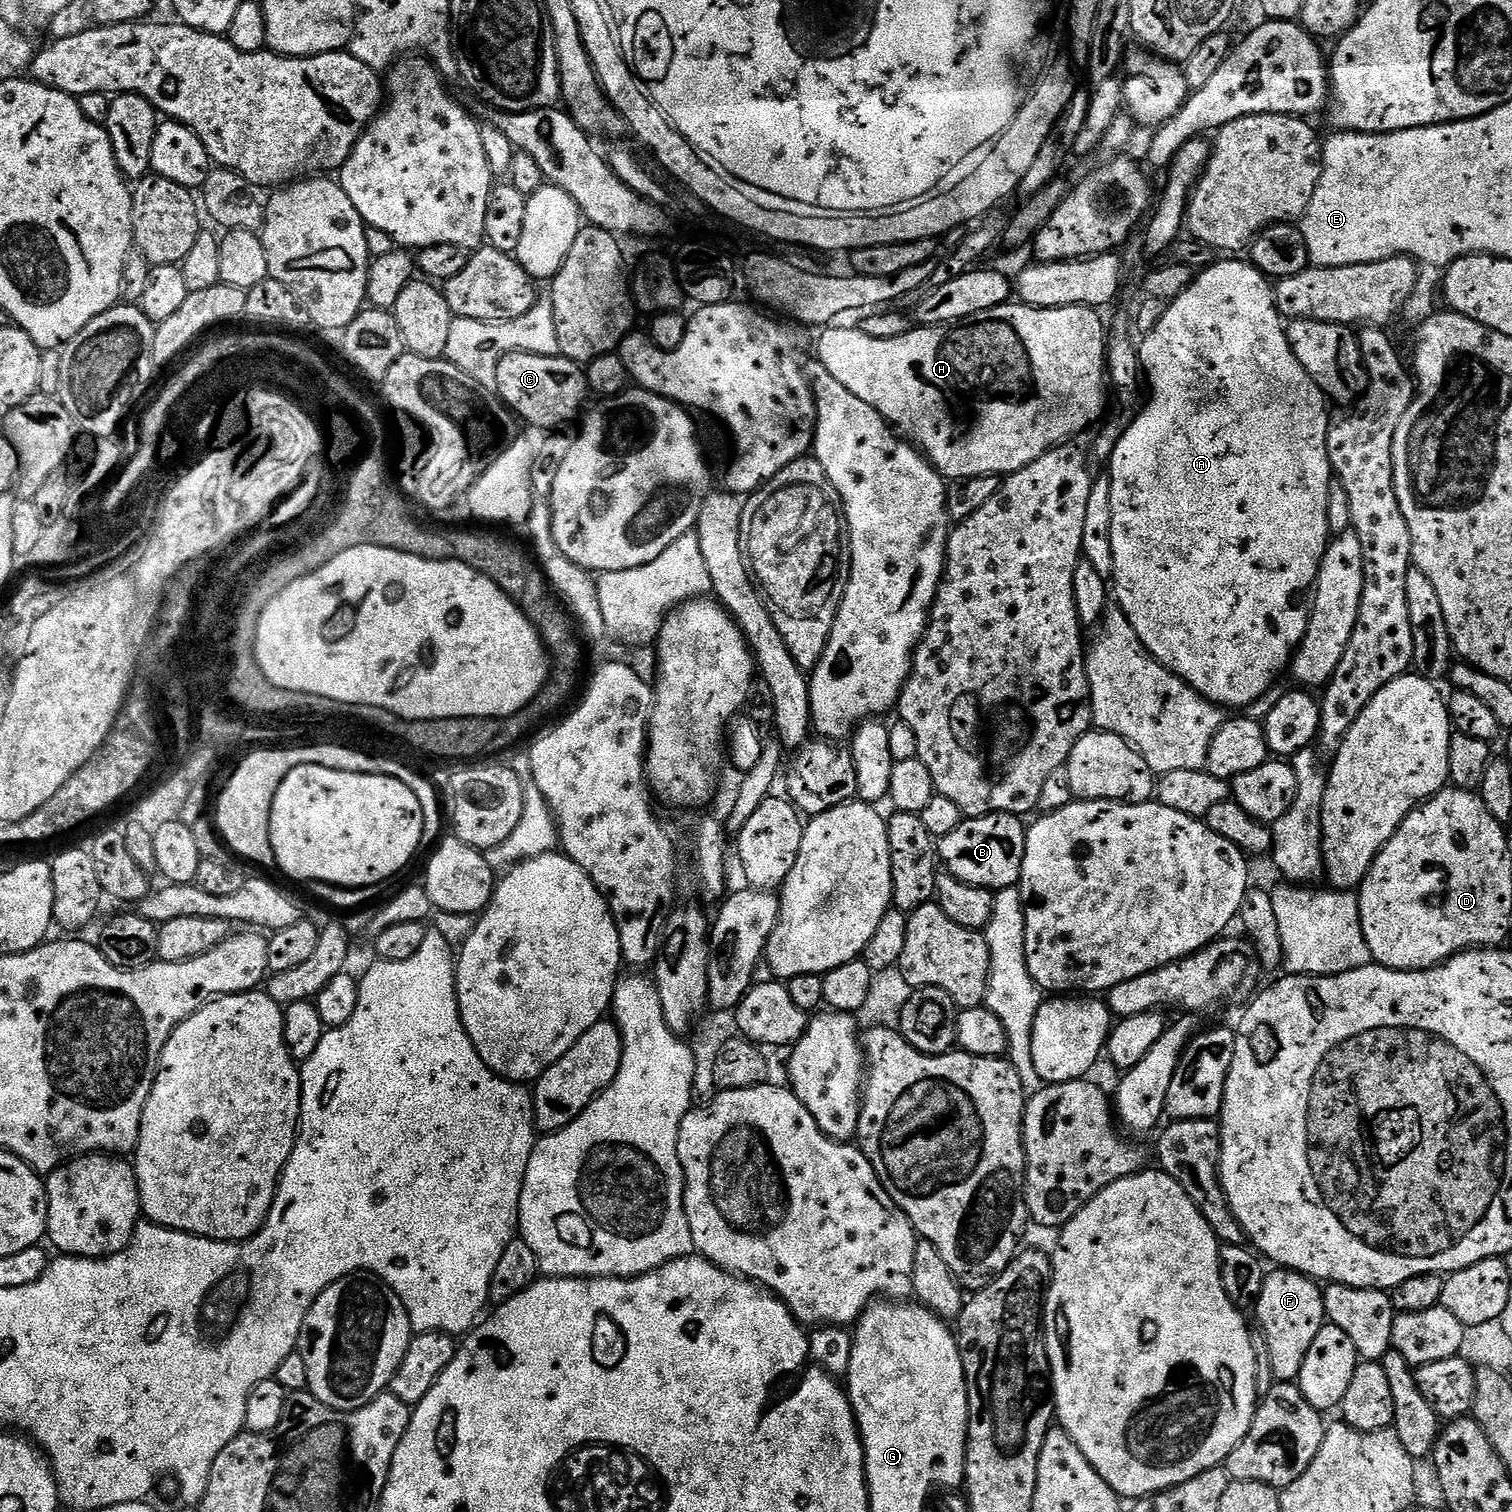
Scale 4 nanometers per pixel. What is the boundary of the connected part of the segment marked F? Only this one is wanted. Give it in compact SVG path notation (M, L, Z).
M1272 1270L1265 1275L1262 1294L1254 1306L1259 1331L1266 1338L1270 1350L1272 1378L1276 1382L1296 1382L1300 1379L1302 1362L1314 1346L1314 1338L1324 1329L1324 1293L1321 1285L1301 1272Z

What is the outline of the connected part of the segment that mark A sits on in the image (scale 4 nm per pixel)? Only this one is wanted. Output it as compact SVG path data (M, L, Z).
M1220 258L1216 264L1197 271L1192 285L1186 290L1182 290L1182 294L1178 294L1178 298L1170 301L1165 307L1158 326L1154 326L1154 330L1150 330L1141 339L1144 341L1139 341L1138 351L1142 376L1146 381L1147 391L1148 388L1152 391L1152 397L1149 400L1147 397L1146 403L1136 416L1136 420L1128 427L1126 434L1122 434L1122 438L1118 442L1110 461L1110 467L1112 467L1112 473L1110 473L1112 481L1110 486L1110 514L1112 515L1110 546L1114 550L1114 570L1110 577L1110 588L1114 593L1115 603L1124 611L1126 618L1130 618L1130 626L1134 626L1134 634L1138 634L1142 646L1146 646L1146 650L1158 663L1166 666L1178 678L1182 678L1198 695L1206 697L1210 703L1221 705L1225 709L1236 708L1232 710L1247 709L1249 704L1254 703L1258 698L1262 698L1262 694L1266 694L1268 689L1279 681L1276 679L1283 672L1285 675L1289 671L1292 657L1295 656L1296 649L1299 648L1302 638L1306 634L1310 615L1309 593L1313 591L1316 575L1320 572L1320 563L1324 557L1325 550L1328 549L1330 539L1328 519L1326 518L1326 502L1328 501L1328 487L1334 483L1332 463L1328 460L1330 401L1324 395L1324 391L1314 382L1314 378L1310 378L1310 374L1306 374L1306 370L1302 370L1302 362L1298 362L1298 358L1290 346L1286 321L1280 315L1280 311L1276 309L1276 294L1273 281L1269 277L1262 275L1247 259L1240 259L1244 258Z

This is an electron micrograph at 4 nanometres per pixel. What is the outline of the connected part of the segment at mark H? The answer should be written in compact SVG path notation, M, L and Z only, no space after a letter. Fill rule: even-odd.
M1009 302L994 310L982 310L982 314L962 318L954 324L916 326L898 338L870 338L870 334L861 332L856 326L828 326L821 331L824 333L816 340L814 356L822 362L822 366L826 366L826 370L830 370L830 374L834 374L834 378L838 378L838 382L842 382L842 386L846 386L846 390L850 390L850 394L854 394L854 398L862 398L862 402L874 406L878 414L882 414L889 424L899 429L931 460L941 476L949 481L977 480L979 476L1003 478L1030 466L1030 462L1042 458L1042 454L1046 454L1051 448L1057 448L1058 445L1076 438L1079 432L1086 431L1096 419L1099 421L1105 415L1106 335L1104 336L1104 324L1100 321L1100 316L1101 313L1097 309L1083 308L1081 304L1065 308L1032 308L1029 304Z

